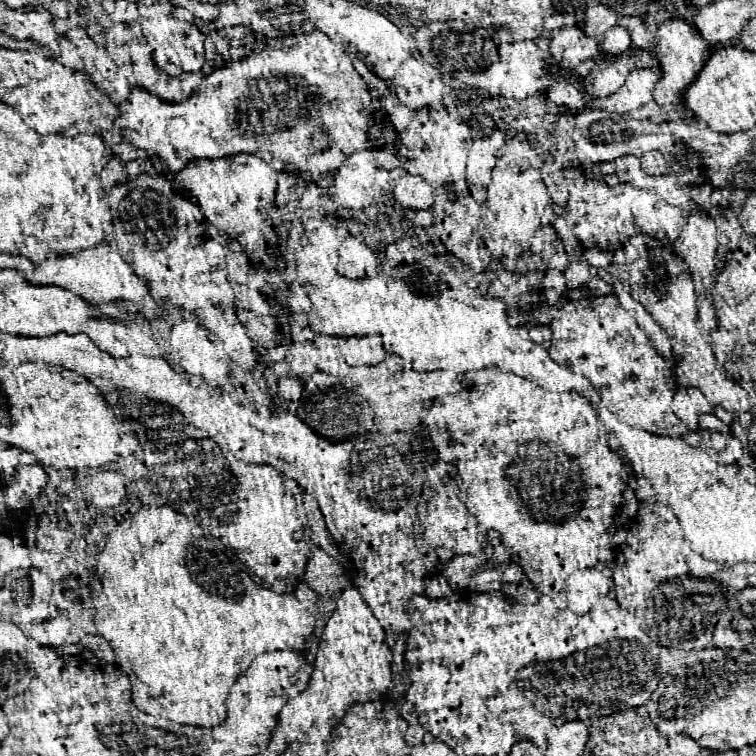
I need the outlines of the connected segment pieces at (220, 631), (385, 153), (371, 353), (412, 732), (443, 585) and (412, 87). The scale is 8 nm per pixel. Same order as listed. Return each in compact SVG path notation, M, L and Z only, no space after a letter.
M147 506L141 508L137 514L133 514L127 520L121 520L111 536L107 538L103 550L97 556L97 572L101 578L101 592L95 598L95 608L93 608L93 626L99 636L103 636L109 646L113 648L119 668L127 674L127 680L131 684L131 700L137 710L155 714L179 724L189 724L189 726L215 726L225 718L225 696L229 690L231 680L247 666L249 658L261 648L297 648L305 636L311 636L317 626L317 612L307 610L293 594L279 594L267 586L261 586L253 582L253 578L239 568L229 556L225 546L213 538L213 536L193 536L189 522L183 514L177 514L171 506Z
M383 146L375 152L375 166L391 170L391 168L399 166L399 156L395 154L395 150L391 150L391 146Z
M349 336L341 342L341 356L349 366L375 366L385 358L381 336Z
M409 724L407 732L405 732L405 742L407 742L407 746L415 746L415 744L419 744L419 742L423 742L423 740L425 740L425 730L423 730L423 726L421 726L421 724Z
M435 576L427 582L425 586L425 594L431 596L431 598L441 598L449 592L449 586L447 586L447 580L443 576Z
M409 56L403 66L399 66L391 84L399 100L411 112L423 106L439 106L447 92L447 86L441 82L441 74L417 56Z

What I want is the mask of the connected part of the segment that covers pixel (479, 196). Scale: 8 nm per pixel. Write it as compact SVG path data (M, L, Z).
M479 138L471 144L471 150L467 154L465 176L471 196L477 202L485 202L485 192L491 182L491 170L495 162L497 162L497 152L491 148L487 138Z

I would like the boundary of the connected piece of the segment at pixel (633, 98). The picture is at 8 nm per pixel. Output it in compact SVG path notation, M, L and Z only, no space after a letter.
M631 68L627 82L613 96L605 100L595 100L595 106L615 114L627 114L633 108L651 100L651 90L655 84L655 76L649 68Z

